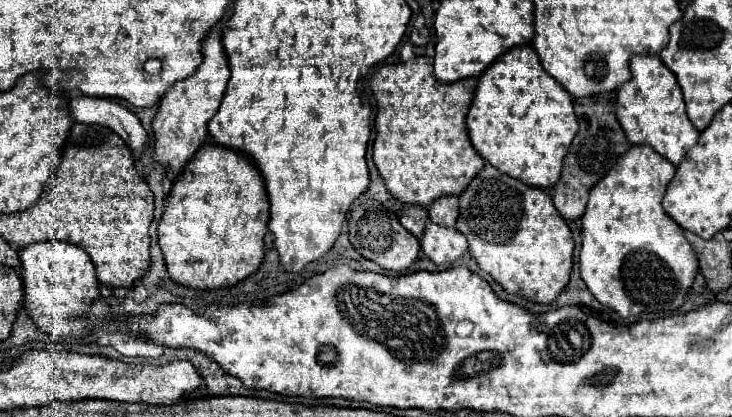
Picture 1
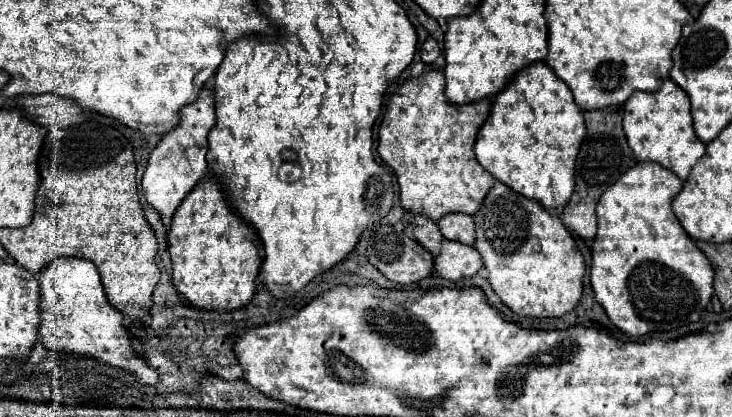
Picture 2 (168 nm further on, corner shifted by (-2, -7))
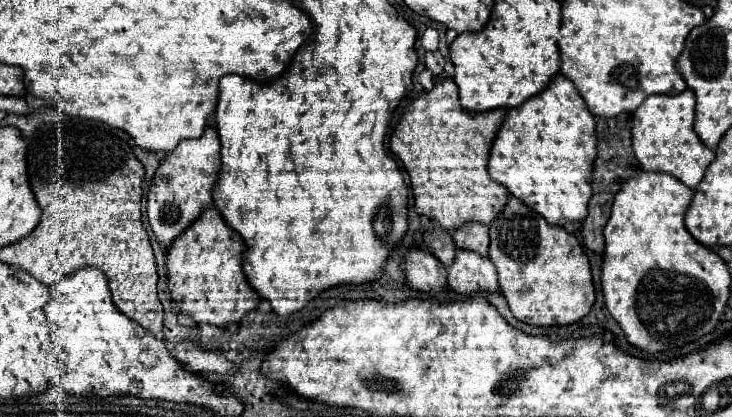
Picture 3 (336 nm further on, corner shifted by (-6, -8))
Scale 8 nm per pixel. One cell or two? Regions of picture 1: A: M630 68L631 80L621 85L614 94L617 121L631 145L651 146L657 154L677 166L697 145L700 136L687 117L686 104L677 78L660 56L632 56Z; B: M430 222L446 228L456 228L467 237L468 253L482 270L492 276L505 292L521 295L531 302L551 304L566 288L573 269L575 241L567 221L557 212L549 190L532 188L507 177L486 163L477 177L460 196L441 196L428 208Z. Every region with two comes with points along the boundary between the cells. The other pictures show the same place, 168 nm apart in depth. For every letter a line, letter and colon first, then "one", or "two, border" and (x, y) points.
A: one
B: two, border (458, 196), (459, 212), (455, 222), (456, 227)

